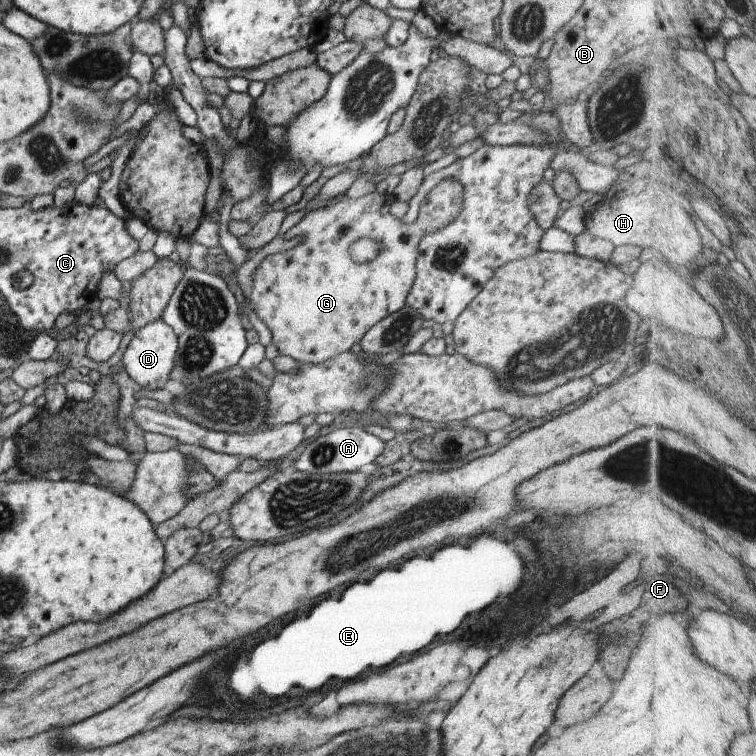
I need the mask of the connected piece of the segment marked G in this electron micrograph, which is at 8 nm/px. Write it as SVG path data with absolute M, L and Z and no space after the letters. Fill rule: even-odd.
M453 177L439 181L421 201L418 217L412 224L404 224L389 213L393 197L385 193L373 191L356 199L339 196L307 213L299 223L284 232L285 240L301 240L284 252L269 252L259 262L247 296L251 310L271 333L270 341L278 354L303 365L325 363L358 343L370 326L403 307L416 276L418 242L427 232L437 231L454 222L464 204L463 189L463 185ZM358 238L374 240L379 247L373 260L360 265L354 263L348 253L349 245Z

